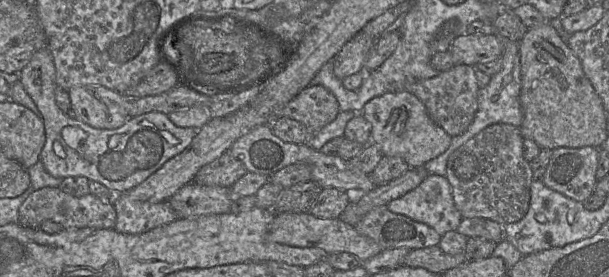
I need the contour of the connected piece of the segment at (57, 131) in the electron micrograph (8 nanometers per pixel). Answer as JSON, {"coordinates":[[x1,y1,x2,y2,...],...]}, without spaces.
{"coordinates":[[48,48,37,51,30,62,19,72,18,80,34,101,44,123,46,141,40,159,45,170,56,178,84,176,97,181,110,189,114,194,125,194,143,183,155,173,166,161,184,151,192,142,196,129,177,127,166,114,148,112,129,118,117,129,104,130,93,128,63,113,55,101,57,89,54,62]]}

